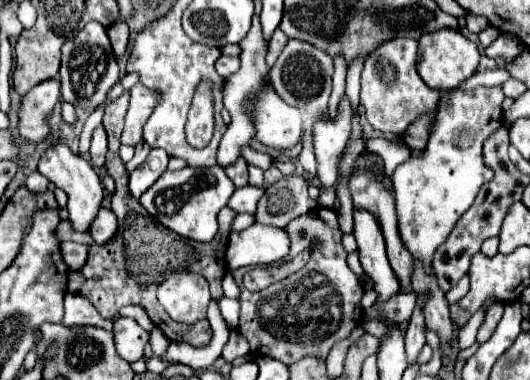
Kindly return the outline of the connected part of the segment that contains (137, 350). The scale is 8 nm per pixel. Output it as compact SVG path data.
M117 318L113 322L113 336L117 354L127 362L137 362L143 356L143 348L149 342L149 332L139 328L131 318Z

